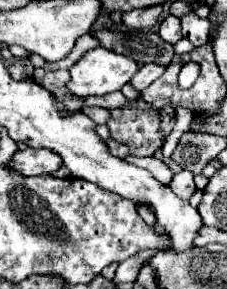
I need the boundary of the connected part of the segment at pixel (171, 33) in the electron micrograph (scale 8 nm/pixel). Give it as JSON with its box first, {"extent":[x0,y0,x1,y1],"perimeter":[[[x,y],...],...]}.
{"extent":[160,16,182,44],"perimeter":[[[166,16],[160,24],[160,36],[168,42],[168,44],[176,44],[178,40],[182,40],[182,32],[180,32],[180,20],[176,16]]]}

